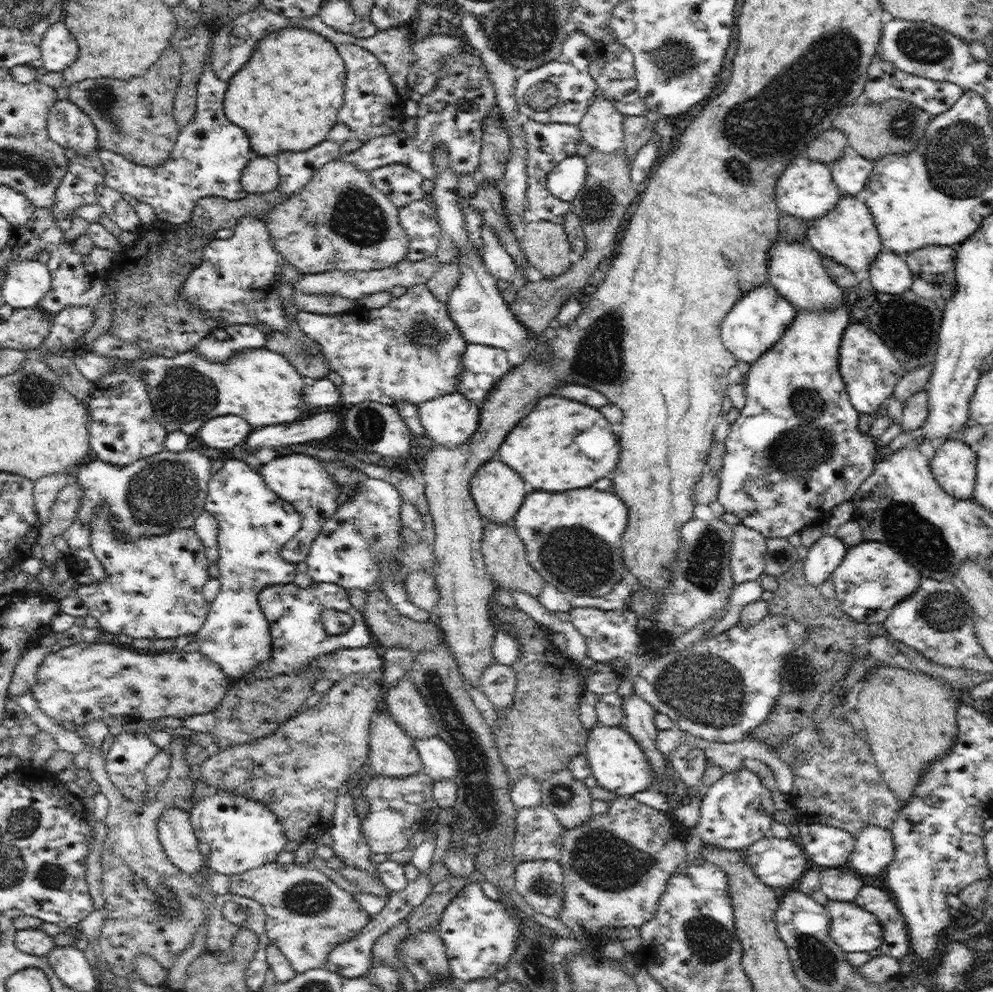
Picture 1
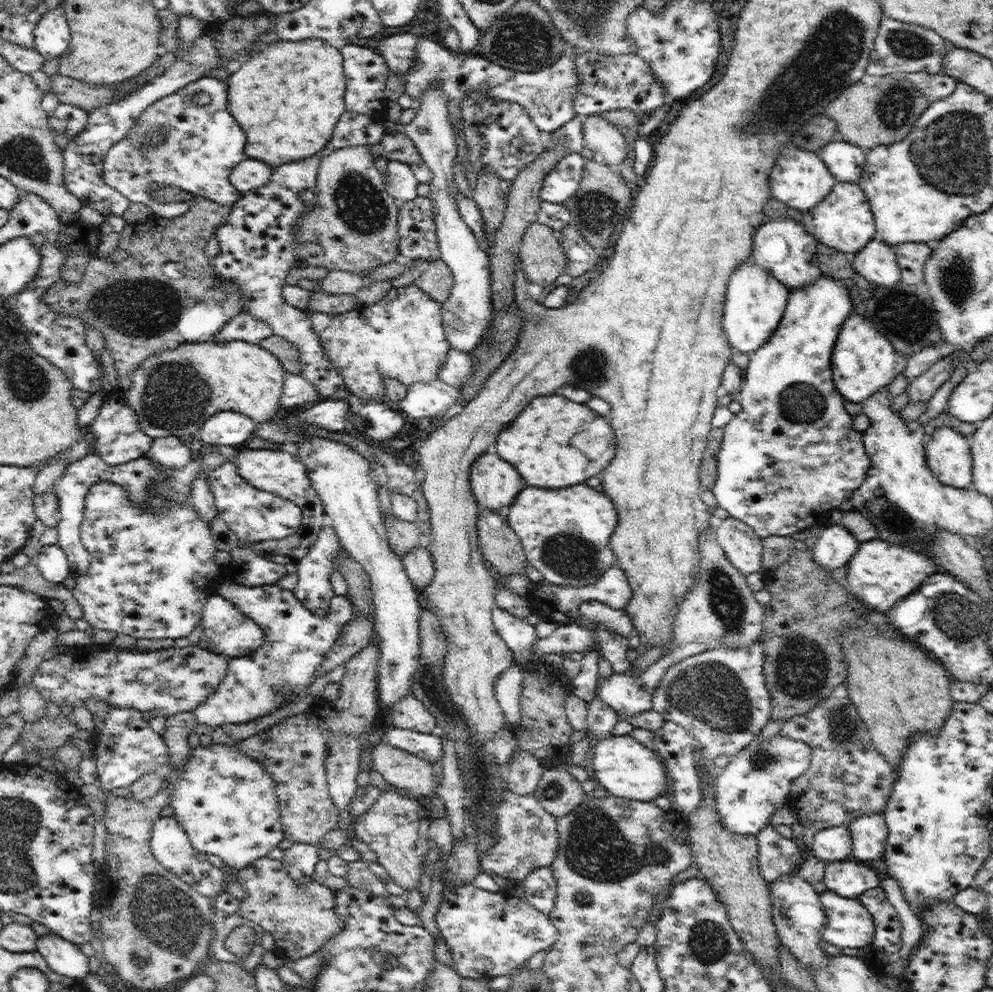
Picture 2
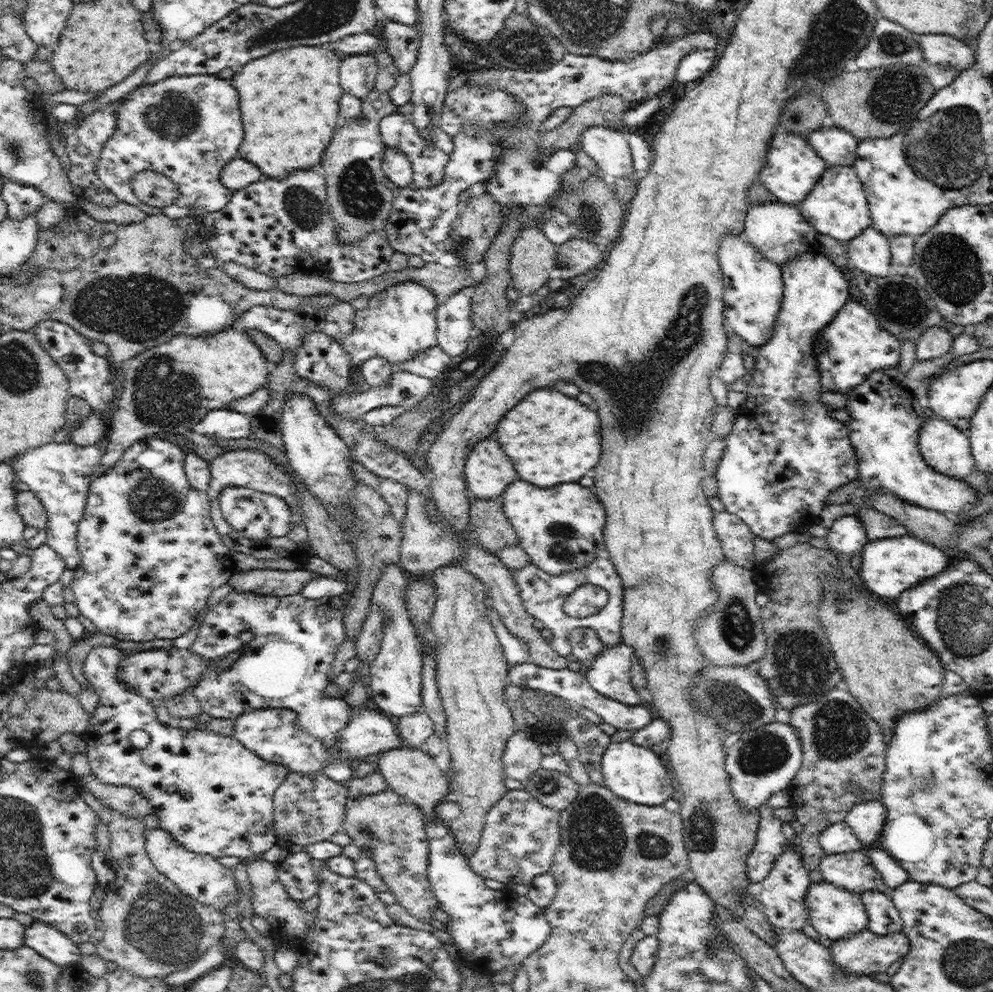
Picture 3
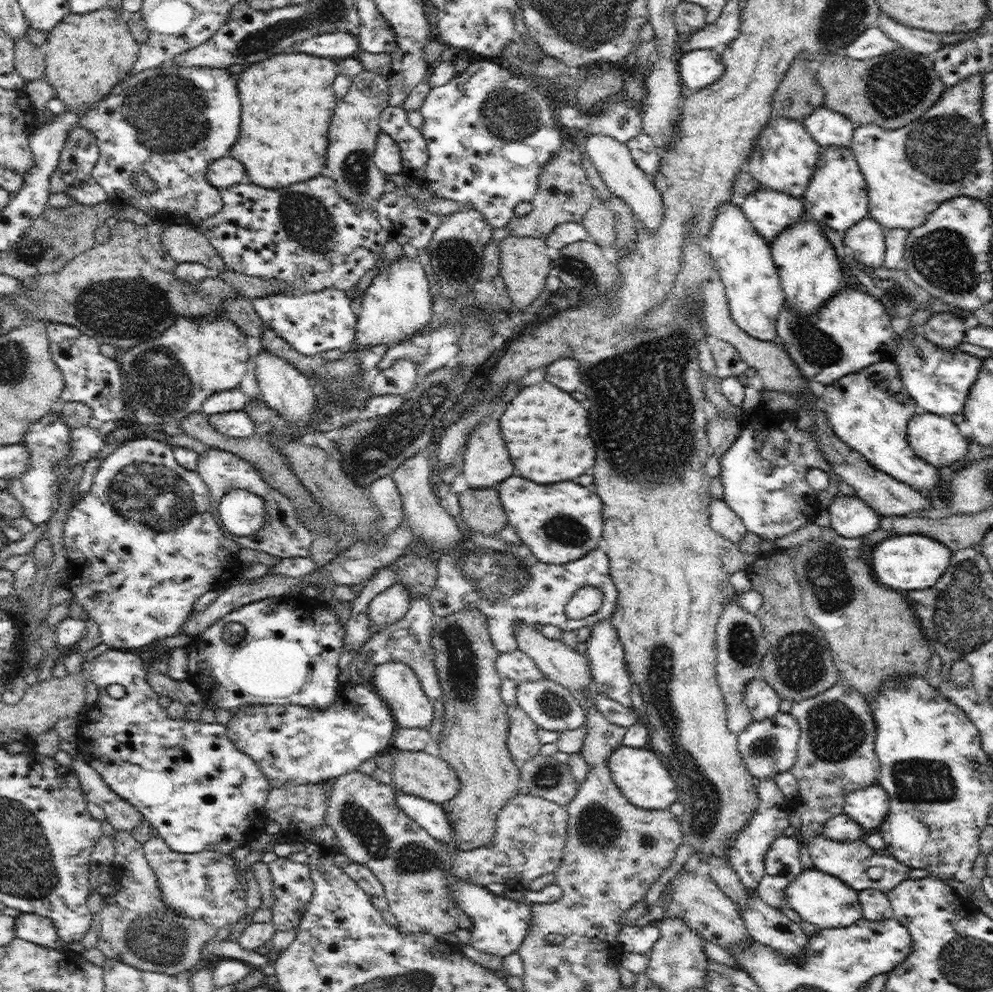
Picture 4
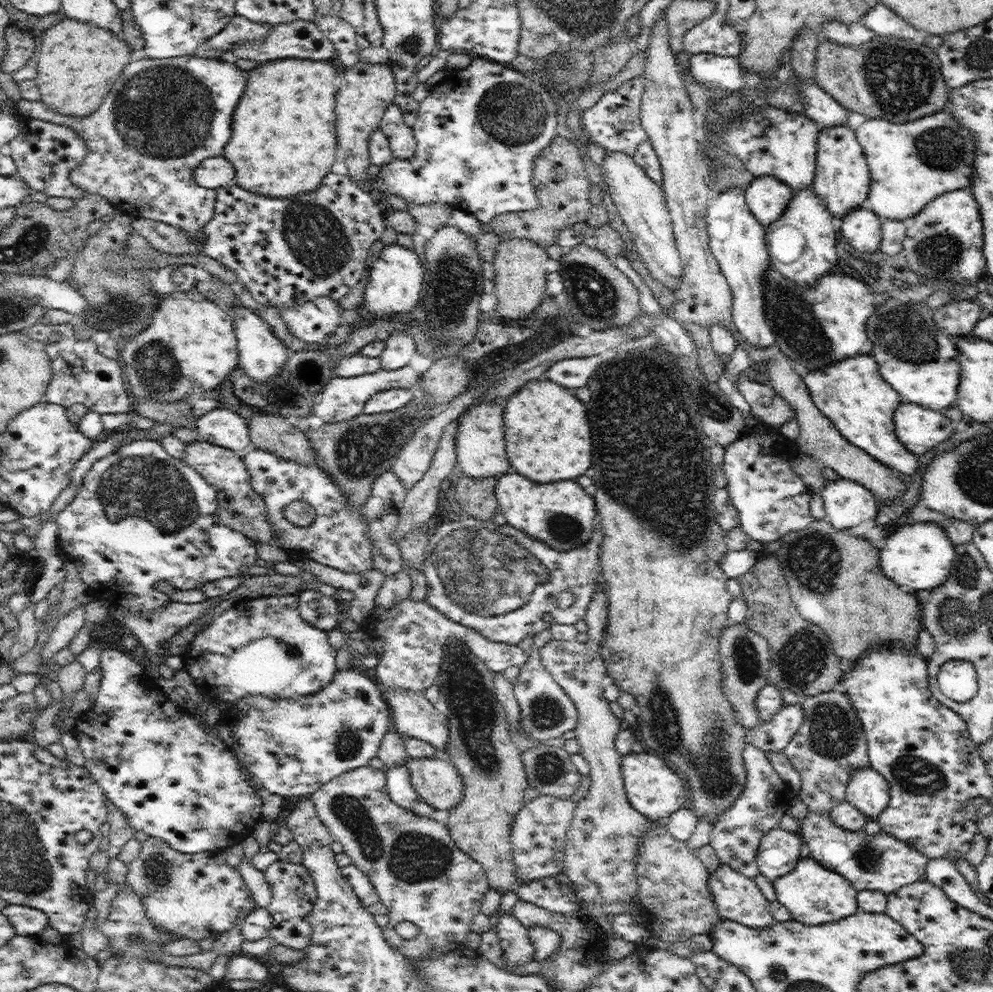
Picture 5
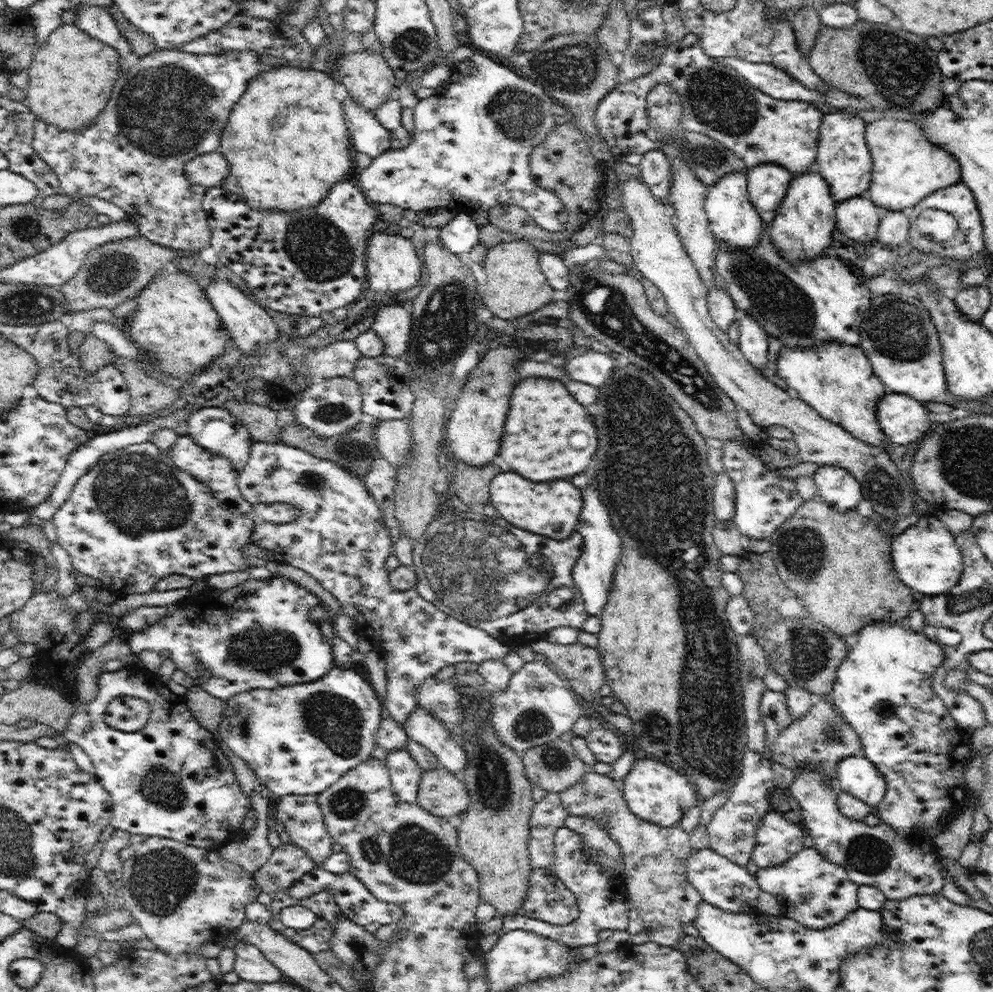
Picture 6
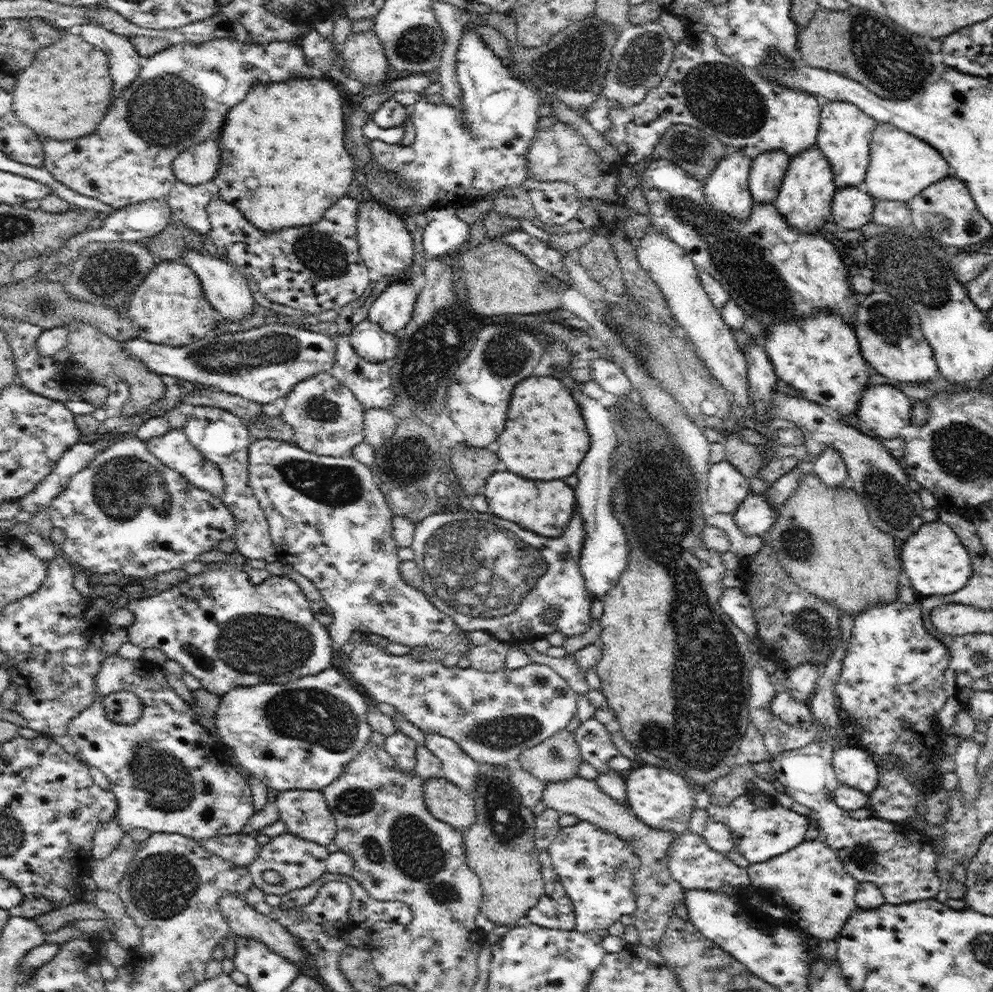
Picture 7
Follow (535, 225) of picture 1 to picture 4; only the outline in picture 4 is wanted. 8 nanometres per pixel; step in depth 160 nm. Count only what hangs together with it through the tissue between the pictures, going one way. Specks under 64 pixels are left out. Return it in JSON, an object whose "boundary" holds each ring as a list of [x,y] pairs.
{"boundary":[[[512,236],[504,238],[499,243],[500,271],[499,275],[506,284],[506,295],[511,298],[512,306],[521,311],[529,311],[534,302],[545,288],[546,280],[551,271],[551,259],[546,254],[547,242],[545,239],[534,237]]]}

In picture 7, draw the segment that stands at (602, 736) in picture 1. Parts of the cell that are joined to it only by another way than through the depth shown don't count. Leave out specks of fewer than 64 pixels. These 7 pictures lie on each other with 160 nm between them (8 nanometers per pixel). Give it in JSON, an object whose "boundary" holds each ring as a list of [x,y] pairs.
{"boundary":[[[641,764],[625,774],[625,784],[628,806],[642,822],[676,834],[689,828],[689,820],[696,807],[688,788],[688,778],[666,768]]]}

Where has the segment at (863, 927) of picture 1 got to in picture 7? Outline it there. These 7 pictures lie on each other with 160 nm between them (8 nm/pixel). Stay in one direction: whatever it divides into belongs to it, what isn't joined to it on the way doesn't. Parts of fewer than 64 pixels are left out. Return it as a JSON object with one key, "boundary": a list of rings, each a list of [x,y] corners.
{"boundary":[[[821,838],[806,840],[778,857],[746,868],[753,892],[766,903],[782,908],[785,920],[818,939],[833,940],[847,918],[859,911],[855,896],[858,879],[846,872],[833,848]]]}

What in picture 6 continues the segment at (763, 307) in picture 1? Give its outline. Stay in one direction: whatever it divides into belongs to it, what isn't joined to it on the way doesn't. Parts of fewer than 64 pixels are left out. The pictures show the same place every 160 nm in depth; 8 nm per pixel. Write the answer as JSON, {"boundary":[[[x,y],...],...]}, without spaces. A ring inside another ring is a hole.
{"boundary":[[[743,172],[724,174],[714,185],[707,186],[705,211],[712,234],[728,247],[754,248],[758,245],[764,222],[750,202],[747,175]],[[739,312],[738,330],[739,330],[739,349],[748,359],[748,362],[757,368],[760,372],[763,368],[770,367],[768,362],[768,340],[770,334],[754,318],[748,314]]]}

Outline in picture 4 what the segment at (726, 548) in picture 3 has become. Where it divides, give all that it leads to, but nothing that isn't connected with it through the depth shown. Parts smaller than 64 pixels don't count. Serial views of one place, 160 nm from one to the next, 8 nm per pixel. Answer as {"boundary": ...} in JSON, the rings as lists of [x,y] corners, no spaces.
{"boundary":[[[713,498],[710,503],[710,527],[720,536],[738,544],[747,533],[741,518],[723,499]]]}

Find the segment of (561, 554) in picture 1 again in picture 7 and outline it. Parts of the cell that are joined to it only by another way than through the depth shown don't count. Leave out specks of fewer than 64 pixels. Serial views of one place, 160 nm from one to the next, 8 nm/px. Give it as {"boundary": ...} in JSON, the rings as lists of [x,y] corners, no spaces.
{"boundary":[[[504,470],[504,472],[494,472],[482,490],[481,493],[488,498],[487,502],[490,504],[492,514],[516,522],[525,530],[545,537],[556,538],[564,533],[576,513],[574,490],[564,480],[534,482]]]}

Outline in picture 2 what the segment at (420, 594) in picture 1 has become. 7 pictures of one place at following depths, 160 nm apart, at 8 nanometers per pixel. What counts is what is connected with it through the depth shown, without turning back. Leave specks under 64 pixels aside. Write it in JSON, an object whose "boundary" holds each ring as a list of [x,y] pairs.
{"boundary":[[[426,543],[413,548],[401,559],[410,582],[414,585],[414,588],[422,593],[422,590],[432,582],[435,575],[432,557]]]}

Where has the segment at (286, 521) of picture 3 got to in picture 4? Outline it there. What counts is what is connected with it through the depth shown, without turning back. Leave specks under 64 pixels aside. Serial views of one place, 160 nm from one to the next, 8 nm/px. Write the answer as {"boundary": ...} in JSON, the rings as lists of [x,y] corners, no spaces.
{"boundary":[[[246,489],[227,492],[219,502],[220,524],[231,537],[256,534],[266,521],[265,500]]]}

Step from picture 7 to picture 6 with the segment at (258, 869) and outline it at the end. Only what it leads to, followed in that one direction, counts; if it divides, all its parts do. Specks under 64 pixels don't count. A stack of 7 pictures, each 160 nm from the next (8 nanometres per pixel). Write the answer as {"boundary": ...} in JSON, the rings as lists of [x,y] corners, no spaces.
{"boundary":[[[290,842],[274,848],[266,865],[253,877],[260,890],[272,896],[276,891],[290,888],[314,868],[316,865],[306,851]]]}

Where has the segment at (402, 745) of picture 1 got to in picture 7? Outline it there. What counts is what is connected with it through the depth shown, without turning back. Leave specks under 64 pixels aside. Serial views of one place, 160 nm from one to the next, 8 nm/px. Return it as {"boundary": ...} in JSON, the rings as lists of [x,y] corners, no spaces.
{"boundary":[[[444,776],[428,779],[424,784],[426,807],[438,820],[451,824],[461,832],[475,821],[475,803],[471,793],[464,792]]]}

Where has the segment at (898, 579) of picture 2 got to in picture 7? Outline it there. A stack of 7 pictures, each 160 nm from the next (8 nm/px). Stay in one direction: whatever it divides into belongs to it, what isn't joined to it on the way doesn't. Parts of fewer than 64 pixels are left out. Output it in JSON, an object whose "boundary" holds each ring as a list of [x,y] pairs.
{"boundary":[[[937,521],[925,523],[917,533],[912,534],[902,546],[902,568],[910,576],[912,588],[919,597],[948,595],[958,592],[972,576],[972,561],[958,536],[950,526]]]}

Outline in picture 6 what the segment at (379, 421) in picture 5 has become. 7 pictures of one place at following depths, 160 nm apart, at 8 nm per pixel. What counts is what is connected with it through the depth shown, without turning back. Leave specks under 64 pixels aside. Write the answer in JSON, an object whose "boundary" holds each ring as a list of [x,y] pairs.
{"boundary":[[[365,417],[358,423],[358,426],[352,427],[347,434],[339,434],[333,437],[319,437],[312,429],[298,424],[282,424],[281,440],[288,446],[298,447],[310,454],[317,455],[318,458],[324,458],[335,462],[338,466],[357,474],[359,478],[364,479],[366,473],[372,468],[375,456],[379,456],[377,447],[377,438],[374,436],[374,429],[377,427],[378,420]]]}

